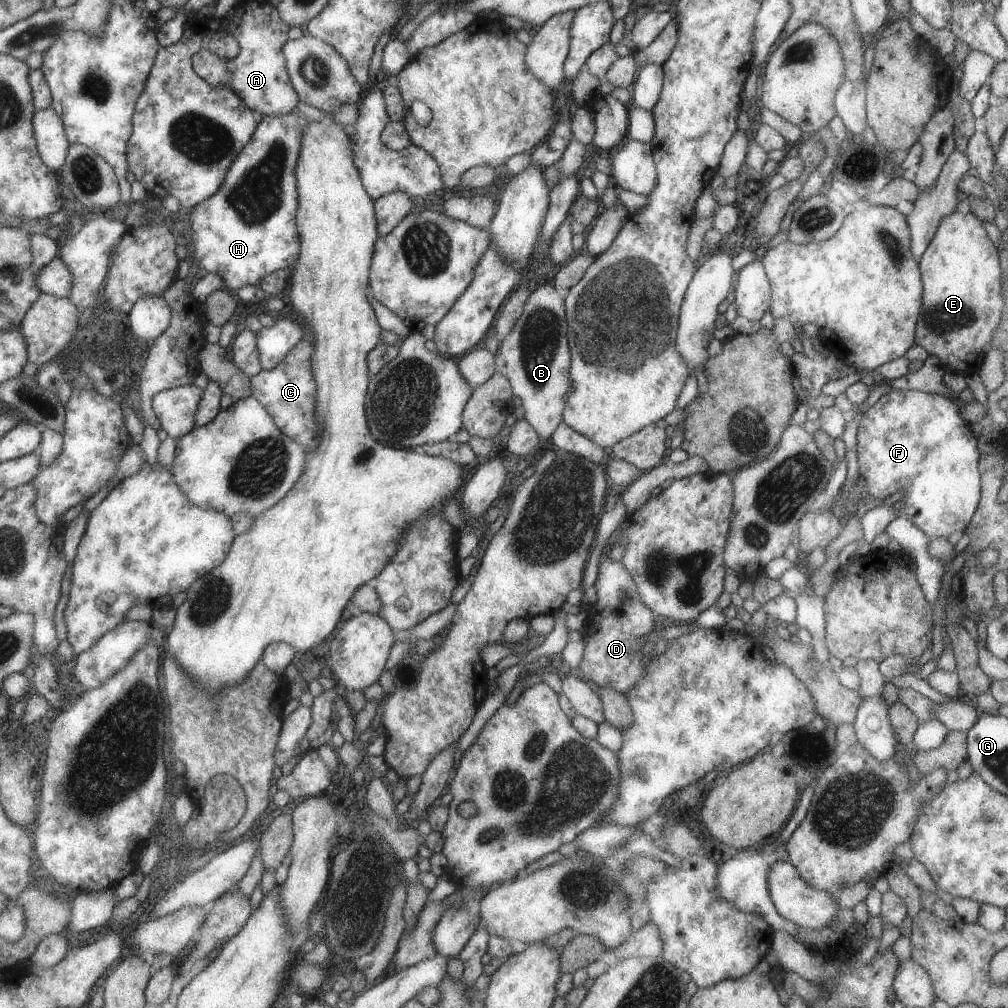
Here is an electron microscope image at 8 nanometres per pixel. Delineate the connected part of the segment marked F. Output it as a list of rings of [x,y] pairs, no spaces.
[[[897,389],[889,391],[884,395],[881,395],[875,403],[865,411],[860,422],[858,423],[858,429],[856,433],[856,458],[858,460],[858,474],[864,478],[867,492],[871,497],[879,498],[879,500],[886,499],[888,496],[897,494],[897,499],[904,502],[901,510],[901,516],[907,517],[927,538],[932,539],[935,537],[943,537],[944,539],[951,539],[951,542],[960,535],[963,534],[967,528],[967,523],[971,520],[975,509],[977,508],[980,499],[980,470],[978,468],[978,462],[980,461],[980,455],[976,444],[977,439],[972,435],[972,432],[968,429],[968,425],[963,422],[963,419],[959,416],[959,406],[954,403],[953,399],[941,396],[938,394],[925,393],[915,389],[901,390]]]

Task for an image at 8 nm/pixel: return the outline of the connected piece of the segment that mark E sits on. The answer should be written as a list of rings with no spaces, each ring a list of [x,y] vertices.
[[[971,212],[943,217],[918,260],[922,301],[914,343],[939,359],[942,368],[967,376],[976,372],[1001,320],[1004,258]]]

